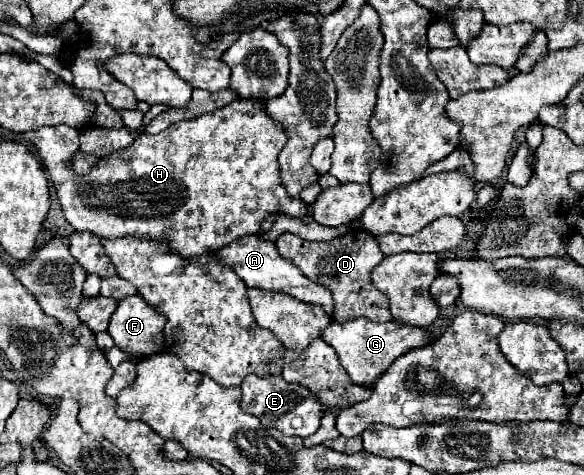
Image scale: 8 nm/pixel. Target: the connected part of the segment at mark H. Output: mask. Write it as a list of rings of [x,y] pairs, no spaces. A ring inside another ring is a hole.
[[[234,100],[196,120],[176,122],[156,136],[142,132],[128,148],[104,156],[88,176],[76,176],[72,172],[70,156],[79,149],[78,130],[61,124],[56,128],[24,132],[22,136],[42,156],[56,186],[64,216],[76,232],[86,230],[100,238],[122,238],[130,234],[164,238],[176,254],[196,256],[216,252],[242,236],[258,234],[262,220],[270,214],[288,214],[292,218],[304,218],[308,214],[308,206],[300,198],[288,196],[280,178],[278,154],[288,140],[286,132],[278,122],[266,116],[266,108],[254,100]]]

